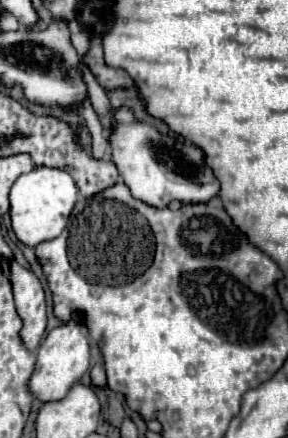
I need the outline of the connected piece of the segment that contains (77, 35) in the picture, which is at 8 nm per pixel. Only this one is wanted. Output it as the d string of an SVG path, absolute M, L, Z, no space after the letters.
M73 19L71 23L69 23L69 29L71 29L71 41L73 41L73 47L77 49L77 53L79 53L79 57L89 49L89 37L87 37L87 33L83 31L83 27Z

